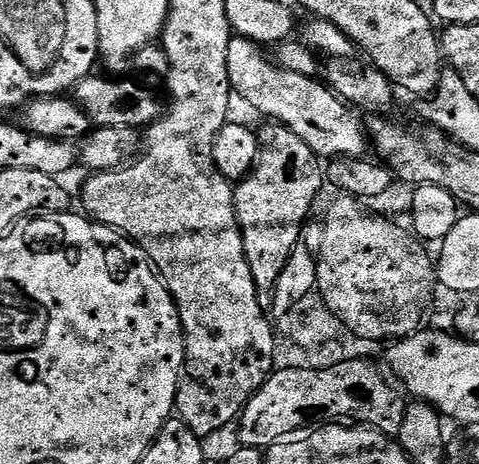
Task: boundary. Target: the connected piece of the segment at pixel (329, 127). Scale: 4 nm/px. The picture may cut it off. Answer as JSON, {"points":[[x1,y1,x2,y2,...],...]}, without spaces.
{"points":[[233,37,229,41,229,81,232,92,238,98,240,95,253,110,268,115,268,120,293,129,293,133,297,133,297,137,301,137,320,160,340,160,343,156,364,158,368,154,366,151,369,151,369,136,364,120,359,120,354,115,356,112,326,82,318,78,301,77,301,73,289,73,268,56,267,60,263,51,260,44,248,39]]}

